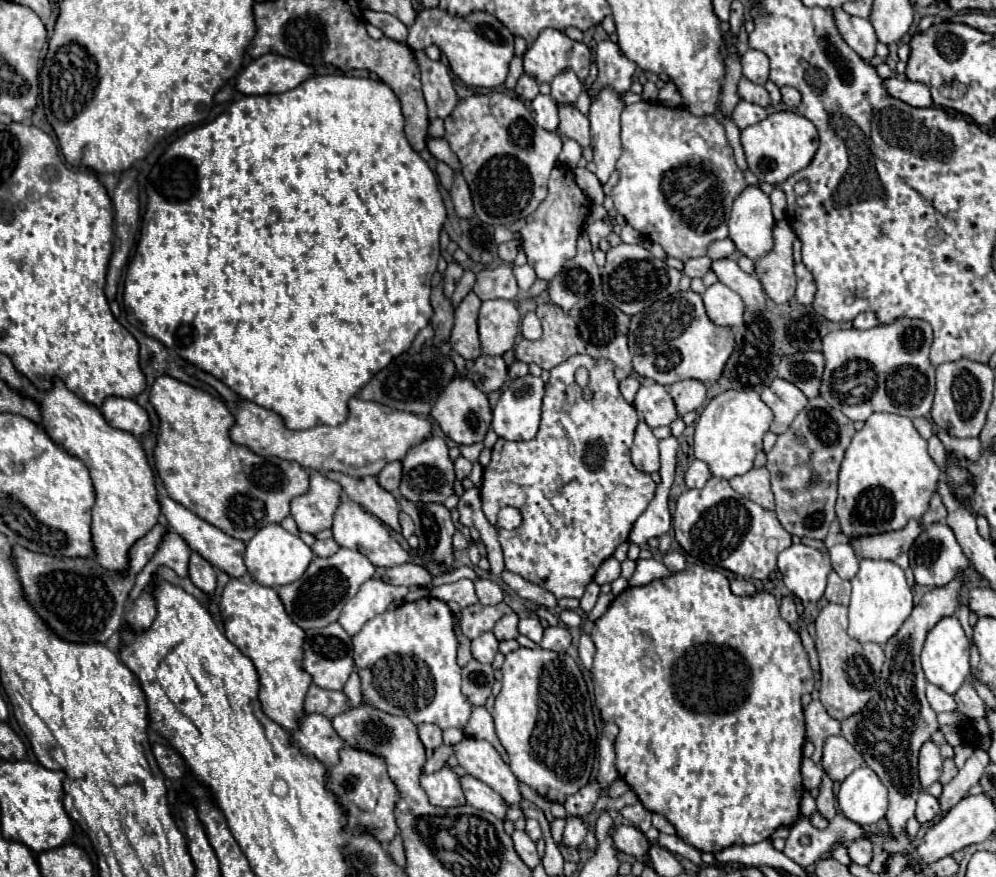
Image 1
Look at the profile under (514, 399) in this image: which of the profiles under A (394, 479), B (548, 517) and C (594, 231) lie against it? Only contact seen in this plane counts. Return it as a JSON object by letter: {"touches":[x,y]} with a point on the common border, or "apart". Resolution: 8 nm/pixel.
{"A":"apart","B":{"touches":[538,425]},"C":"apart"}

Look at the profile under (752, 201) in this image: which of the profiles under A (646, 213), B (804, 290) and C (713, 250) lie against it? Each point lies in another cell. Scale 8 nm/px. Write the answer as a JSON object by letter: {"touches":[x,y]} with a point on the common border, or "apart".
{"A":{"touches":[730,210]},"B":"apart","C":{"touches":[733,243]}}

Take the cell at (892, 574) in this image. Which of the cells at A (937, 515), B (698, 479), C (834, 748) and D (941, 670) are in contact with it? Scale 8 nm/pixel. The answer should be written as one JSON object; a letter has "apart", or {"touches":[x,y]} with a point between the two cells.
{"A":"apart","B":"apart","C":"apart","D":"apart"}

